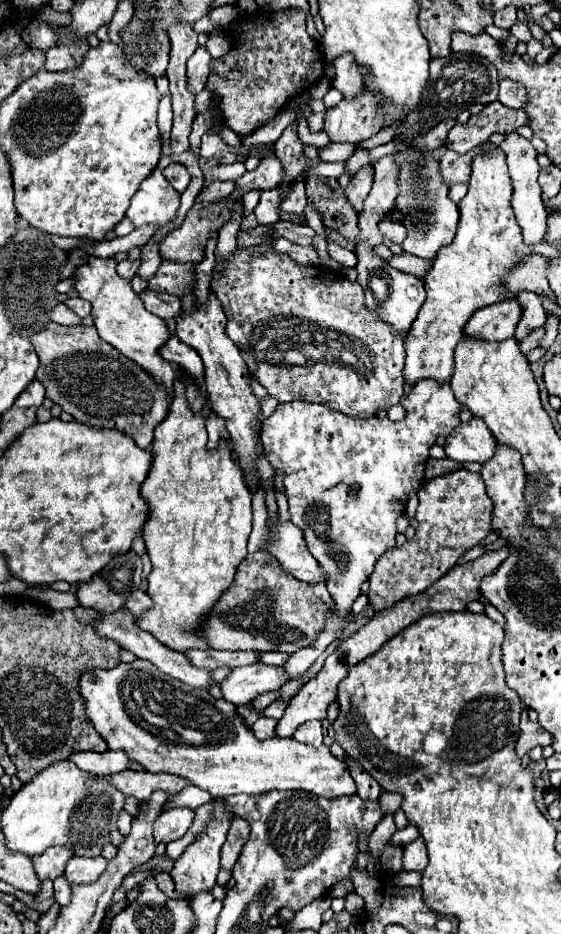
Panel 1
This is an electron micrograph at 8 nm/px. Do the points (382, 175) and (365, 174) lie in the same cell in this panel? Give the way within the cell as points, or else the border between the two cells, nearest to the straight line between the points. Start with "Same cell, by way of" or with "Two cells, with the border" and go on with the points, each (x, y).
Two cells, with the border (358, 214), (361, 214), (365, 199), (368, 199), (369, 193), (371, 192), (373, 186), (372, 166)

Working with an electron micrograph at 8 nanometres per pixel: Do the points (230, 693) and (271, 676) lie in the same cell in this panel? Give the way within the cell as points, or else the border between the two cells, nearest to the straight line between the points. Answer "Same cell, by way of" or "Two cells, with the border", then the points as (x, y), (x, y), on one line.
Same cell, by way of (238, 694)

